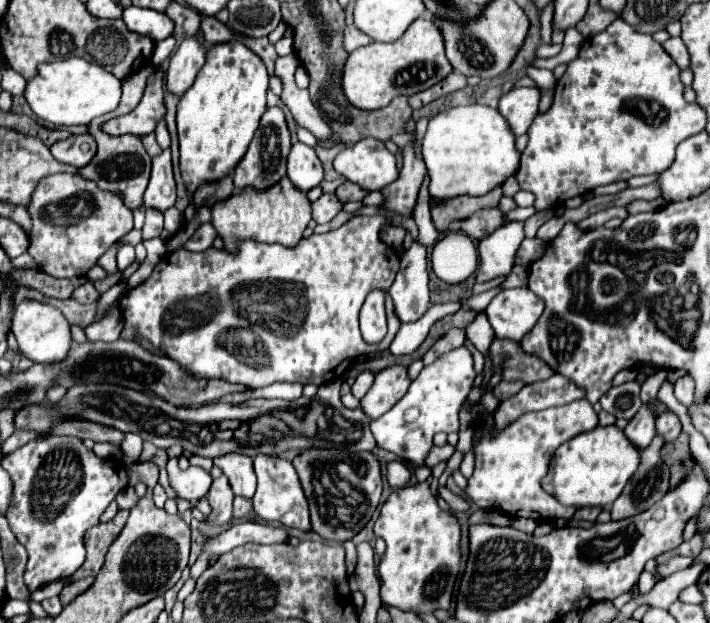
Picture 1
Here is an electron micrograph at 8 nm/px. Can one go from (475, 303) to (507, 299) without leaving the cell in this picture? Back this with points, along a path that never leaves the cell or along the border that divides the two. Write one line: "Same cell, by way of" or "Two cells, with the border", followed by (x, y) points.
Two cells, with the border (484, 312), (487, 309), (487, 306), (491, 303), (491, 300), (493, 300), (493, 298), (497, 296), (499, 292), (501, 292), (501, 289)

